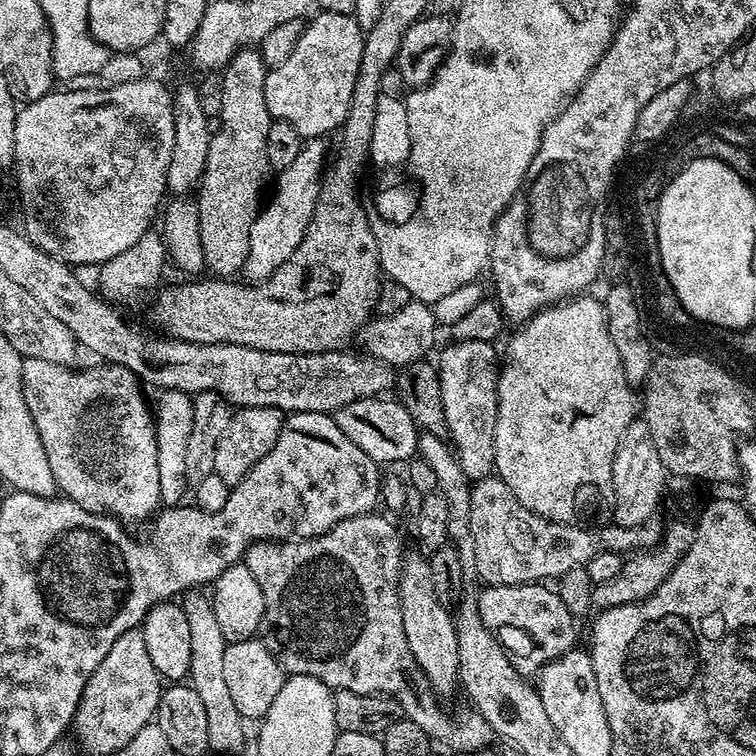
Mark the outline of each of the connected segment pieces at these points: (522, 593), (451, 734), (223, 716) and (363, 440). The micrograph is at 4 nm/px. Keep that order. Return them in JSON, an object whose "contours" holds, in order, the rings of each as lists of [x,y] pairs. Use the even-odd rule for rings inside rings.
{"contours":[[[[533,582],[530,584],[489,584],[481,589],[476,596],[476,601],[478,610],[482,614],[482,622],[496,636],[496,640],[504,648],[504,653],[510,658],[510,662],[523,676],[535,677],[551,660],[556,660],[563,652],[571,652],[577,647],[577,617],[572,616],[570,610],[566,610],[566,605],[556,593],[555,587],[544,582]]],[[[369,514],[366,516],[355,516],[349,520],[342,521],[336,525],[330,534],[314,536],[311,538],[293,538],[287,542],[279,540],[257,540],[255,544],[250,544],[244,551],[243,563],[254,574],[258,581],[258,586],[262,586],[264,595],[264,618],[270,625],[276,627],[275,651],[278,653],[280,667],[285,673],[293,676],[313,676],[318,678],[326,687],[333,690],[354,690],[354,694],[366,694],[367,696],[391,696],[394,700],[399,700],[403,715],[412,720],[422,730],[426,730],[429,741],[445,744],[452,752],[472,752],[479,753],[480,749],[489,747],[493,743],[494,733],[491,726],[484,721],[483,717],[477,714],[470,715],[469,720],[448,720],[446,713],[440,709],[441,701],[436,698],[432,700],[419,700],[414,689],[408,685],[408,672],[417,671],[414,654],[410,654],[410,642],[406,642],[406,630],[402,626],[402,610],[400,609],[400,567],[406,555],[404,540],[400,537],[400,532],[384,516]]],[[[189,595],[182,607],[186,614],[186,622],[190,626],[190,670],[188,676],[198,698],[202,698],[202,706],[206,709],[206,731],[210,733],[209,749],[215,752],[240,752],[244,748],[245,717],[238,714],[238,706],[234,706],[234,697],[226,687],[223,668],[223,654],[226,654],[229,643],[222,634],[222,626],[218,626],[218,618],[214,618],[212,601],[207,595]]],[[[371,396],[370,398],[366,398],[365,400],[356,400],[353,404],[347,404],[346,406],[342,406],[339,410],[337,410],[334,414],[334,419],[336,424],[339,426],[342,431],[348,435],[351,440],[356,441],[356,445],[358,446],[358,450],[362,450],[363,452],[370,457],[370,459],[376,461],[377,465],[385,466],[384,464],[396,464],[399,460],[408,460],[417,455],[417,437],[418,437],[418,427],[414,422],[414,418],[410,418],[410,414],[404,407],[400,404],[399,399],[391,398],[392,400],[384,400],[388,398],[381,398],[380,396]]]]}

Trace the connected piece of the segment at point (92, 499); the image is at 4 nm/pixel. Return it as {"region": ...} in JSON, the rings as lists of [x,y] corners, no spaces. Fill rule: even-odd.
{"region":[[[23,357],[21,372],[26,406],[34,418],[38,438],[42,438],[46,458],[50,458],[50,470],[54,470],[57,489],[67,499],[91,512],[114,516],[121,522],[155,517],[162,503],[153,409],[144,397],[145,389],[139,377],[117,364],[104,362],[99,366],[101,368],[75,372],[75,367],[46,362],[46,358]]]}

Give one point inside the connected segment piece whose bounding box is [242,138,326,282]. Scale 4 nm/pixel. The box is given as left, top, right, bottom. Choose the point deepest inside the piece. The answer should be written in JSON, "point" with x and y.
{"point":[279,228]}

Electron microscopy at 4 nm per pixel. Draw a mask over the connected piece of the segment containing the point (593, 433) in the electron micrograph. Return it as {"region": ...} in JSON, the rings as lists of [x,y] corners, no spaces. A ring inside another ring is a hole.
{"region":[[[577,294],[563,302],[557,302],[549,307],[541,308],[531,320],[523,325],[521,332],[516,332],[508,340],[508,353],[503,353],[502,367],[500,370],[500,381],[498,382],[498,422],[496,423],[496,437],[494,438],[494,450],[496,451],[495,475],[500,477],[502,482],[506,482],[506,486],[510,486],[510,490],[514,494],[514,498],[518,498],[518,502],[522,502],[522,506],[526,506],[530,510],[534,510],[539,516],[545,516],[547,520],[554,522],[562,522],[563,524],[583,524],[585,526],[604,526],[612,520],[612,507],[616,504],[614,498],[614,478],[612,477],[612,467],[614,466],[614,454],[618,450],[618,442],[622,438],[622,434],[626,430],[626,426],[632,423],[634,413],[632,413],[632,394],[634,388],[628,384],[626,375],[623,374],[622,360],[618,356],[618,349],[614,346],[611,338],[610,330],[607,329],[607,314],[605,305],[600,300],[596,301],[594,297],[588,296],[592,294]]]}

